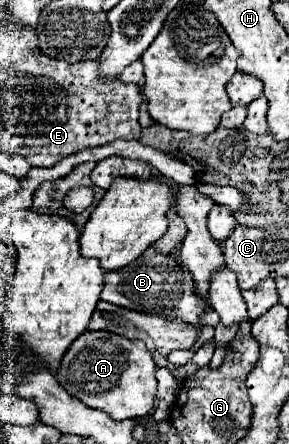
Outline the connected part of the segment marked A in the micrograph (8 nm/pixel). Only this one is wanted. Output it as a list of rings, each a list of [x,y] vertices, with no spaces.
[[[84,332],[78,336],[62,358],[56,378],[66,392],[82,400],[88,408],[98,408],[114,420],[142,418],[150,414],[156,398],[156,364],[148,348],[136,340],[130,342],[112,332]]]

